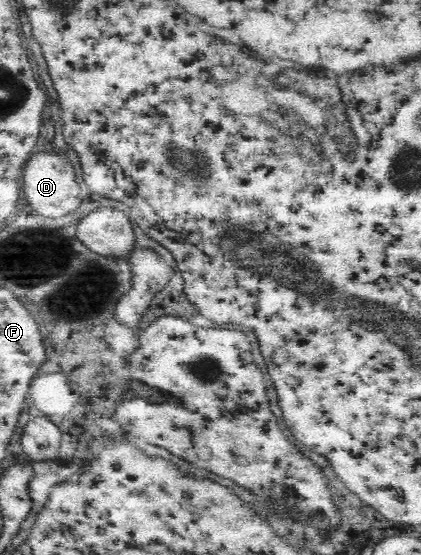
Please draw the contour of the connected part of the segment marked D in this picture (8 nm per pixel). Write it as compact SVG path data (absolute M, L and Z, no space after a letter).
M34 154L24 170L24 184L22 184L24 196L28 204L42 216L48 218L60 218L66 214L73 213L82 204L83 197L76 182L74 168L70 162L58 154Z

